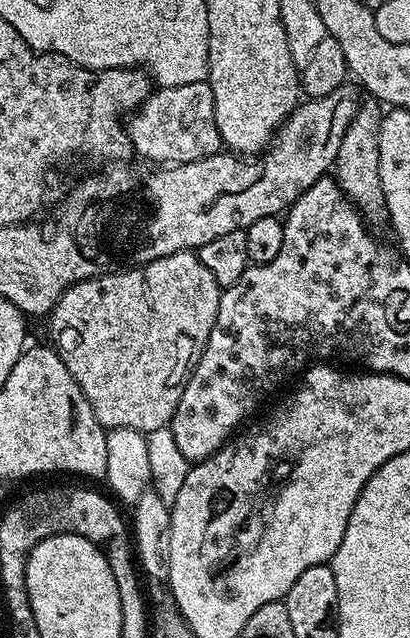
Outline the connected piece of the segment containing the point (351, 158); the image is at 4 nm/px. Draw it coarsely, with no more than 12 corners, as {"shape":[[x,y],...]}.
{"shape":[[362,101],[339,144],[339,188],[370,227],[389,220],[379,180],[382,107]]}

